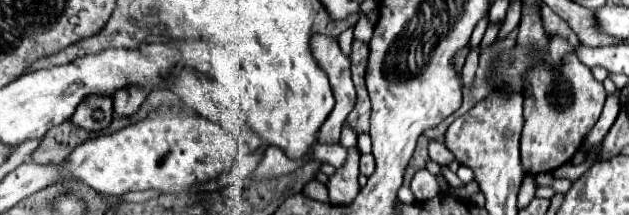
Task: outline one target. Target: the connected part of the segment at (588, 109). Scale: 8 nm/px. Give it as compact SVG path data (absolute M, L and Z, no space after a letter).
M575 55L567 57L563 69L537 67L527 73L527 91L523 105L523 133L521 133L521 159L529 175L551 173L569 163L581 149L587 133L595 127L603 103L605 87L599 83L587 65Z

